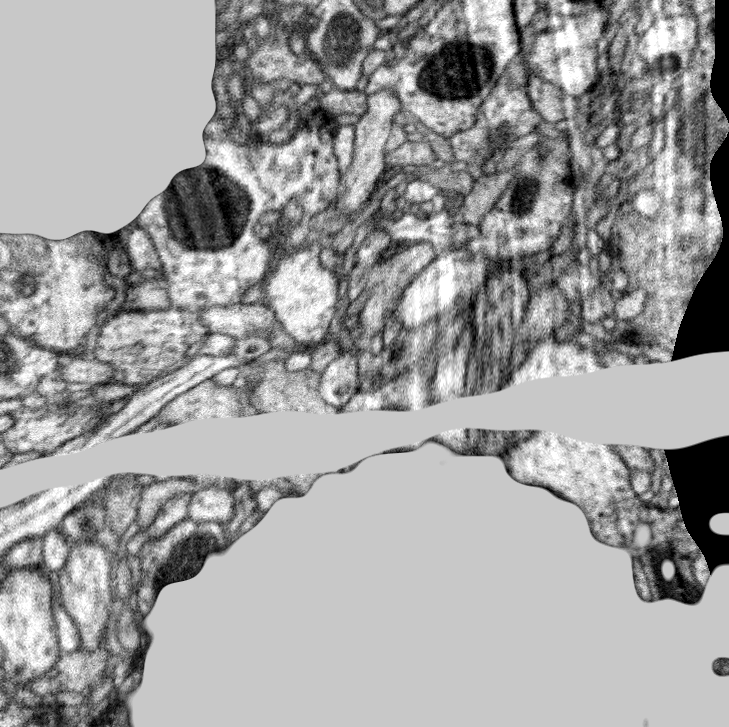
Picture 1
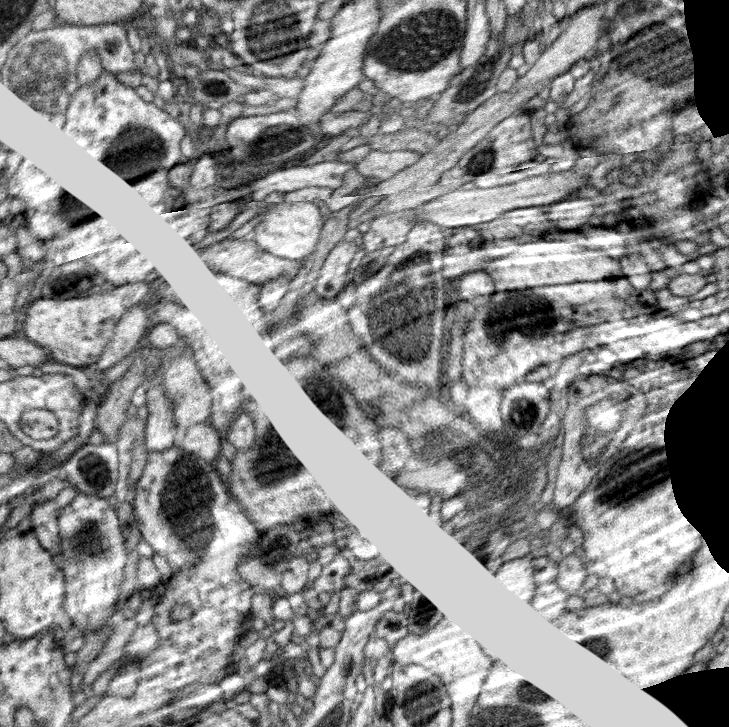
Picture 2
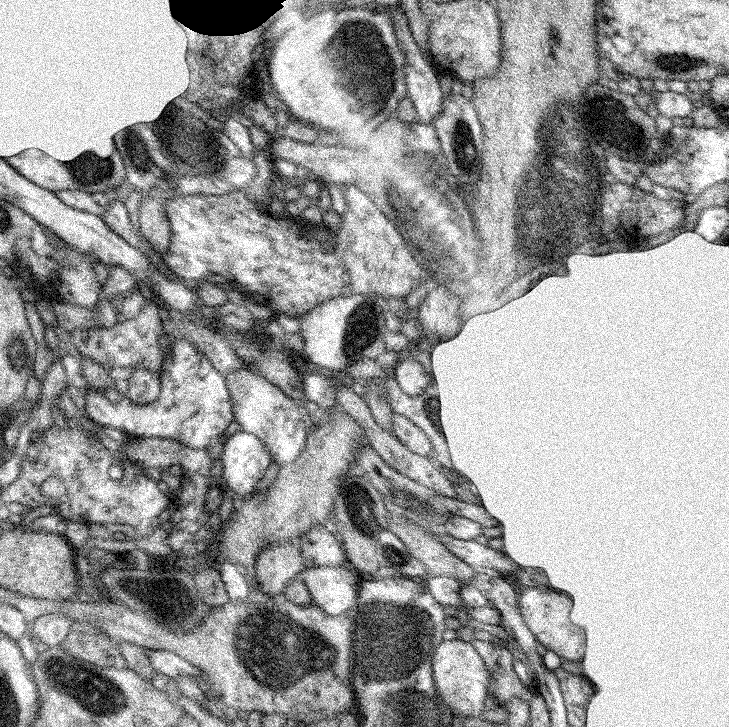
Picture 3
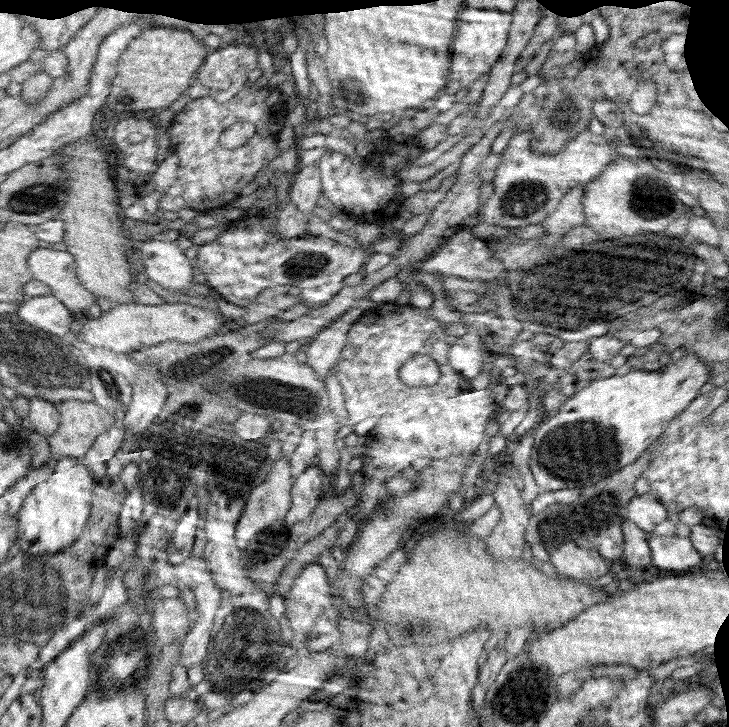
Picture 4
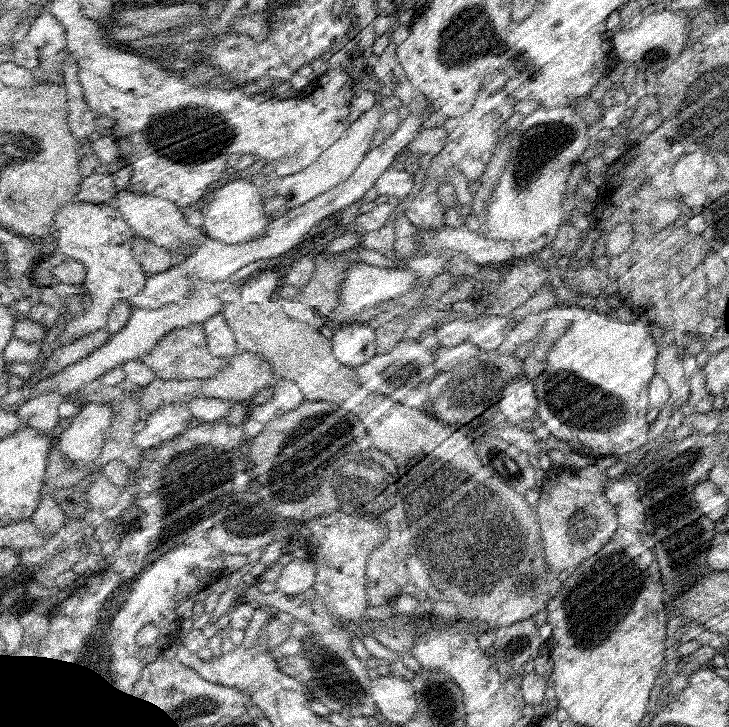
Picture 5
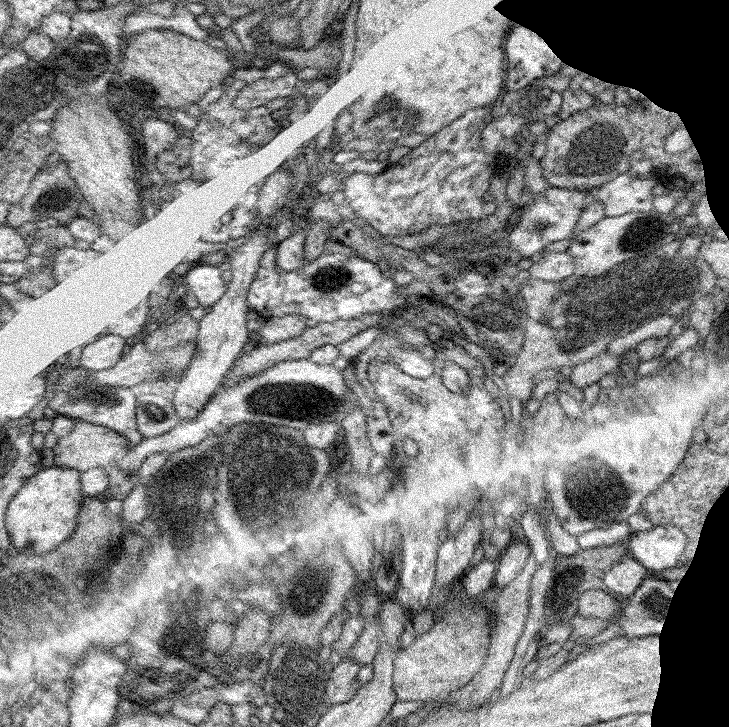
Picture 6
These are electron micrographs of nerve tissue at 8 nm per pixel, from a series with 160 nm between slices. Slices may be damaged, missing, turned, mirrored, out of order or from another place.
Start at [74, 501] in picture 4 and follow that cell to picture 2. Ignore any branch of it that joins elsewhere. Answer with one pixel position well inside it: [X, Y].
[30, 594]

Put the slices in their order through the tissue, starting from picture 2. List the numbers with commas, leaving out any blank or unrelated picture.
2, 1, 5, 3, 4, 6

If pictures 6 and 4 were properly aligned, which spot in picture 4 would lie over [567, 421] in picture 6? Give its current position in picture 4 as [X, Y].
[586, 377]

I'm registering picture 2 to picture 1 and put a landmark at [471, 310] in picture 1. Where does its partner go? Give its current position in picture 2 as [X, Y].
[471, 223]

